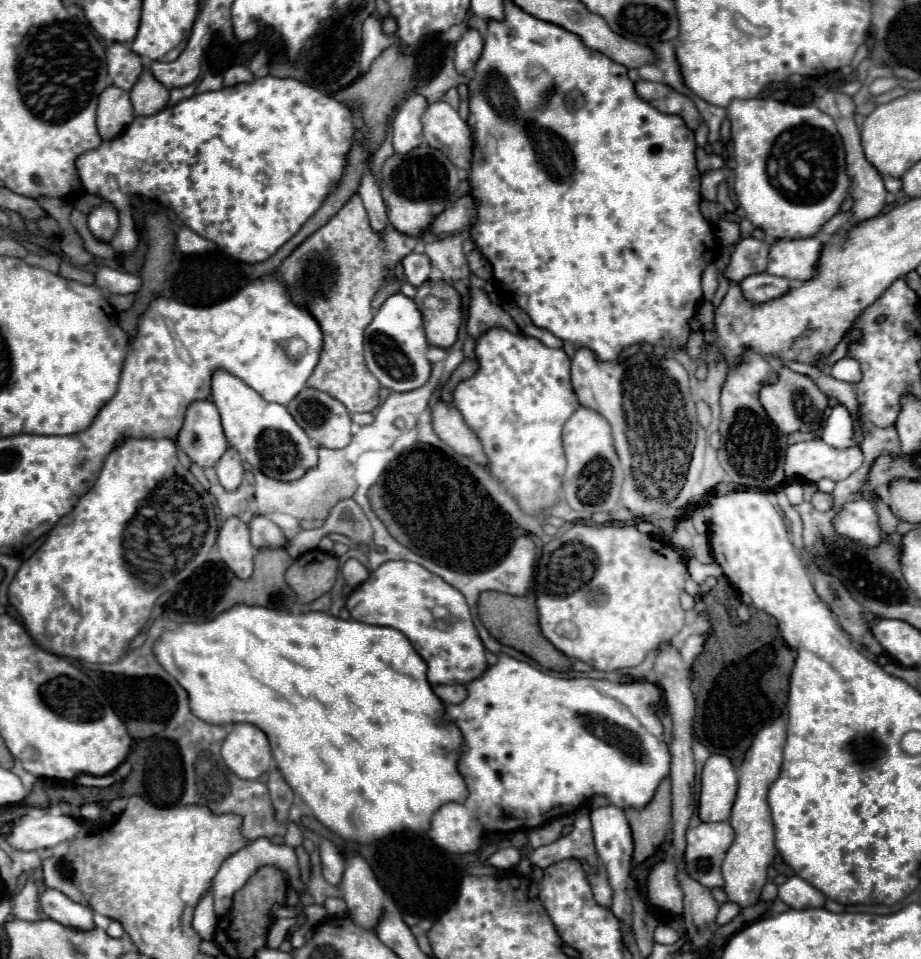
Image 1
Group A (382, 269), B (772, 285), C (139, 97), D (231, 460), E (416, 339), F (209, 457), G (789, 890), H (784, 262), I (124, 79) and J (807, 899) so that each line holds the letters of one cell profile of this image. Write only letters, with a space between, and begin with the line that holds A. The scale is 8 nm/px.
A
B
C
D
E
F
G J
H
I

